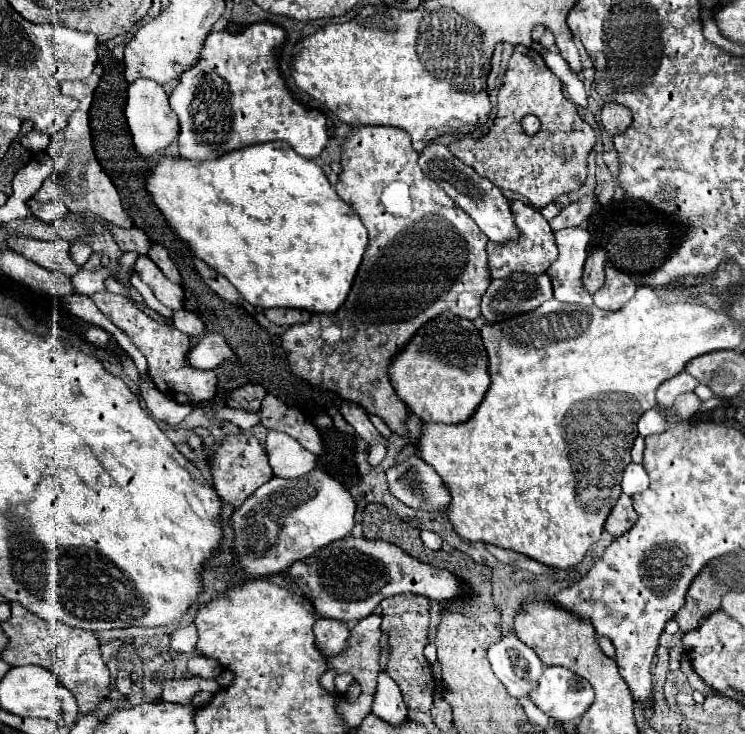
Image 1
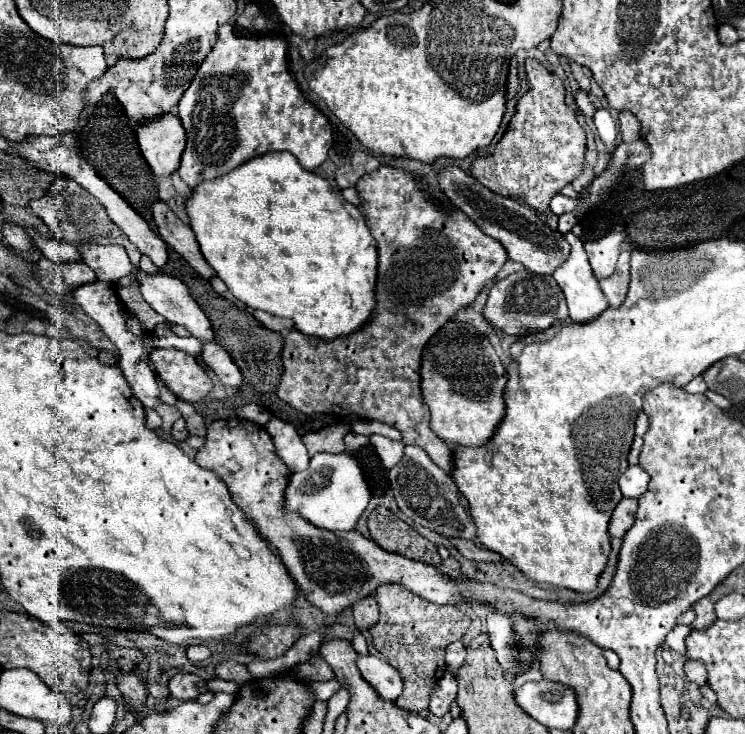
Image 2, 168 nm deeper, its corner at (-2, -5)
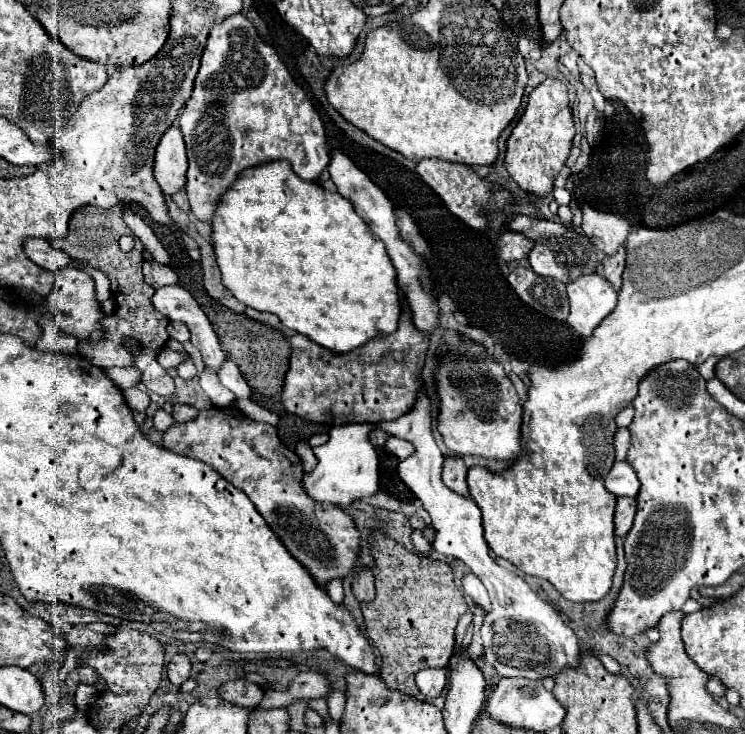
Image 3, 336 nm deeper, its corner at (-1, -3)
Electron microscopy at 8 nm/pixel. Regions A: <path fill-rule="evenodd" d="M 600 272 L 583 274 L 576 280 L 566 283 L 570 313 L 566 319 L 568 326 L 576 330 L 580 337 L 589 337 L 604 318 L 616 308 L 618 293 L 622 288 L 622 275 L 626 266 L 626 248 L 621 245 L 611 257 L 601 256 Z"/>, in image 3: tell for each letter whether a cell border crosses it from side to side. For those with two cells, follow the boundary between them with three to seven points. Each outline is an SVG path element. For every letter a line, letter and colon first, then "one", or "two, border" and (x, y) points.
A: two, border (600, 271), (600, 274), (617, 293)

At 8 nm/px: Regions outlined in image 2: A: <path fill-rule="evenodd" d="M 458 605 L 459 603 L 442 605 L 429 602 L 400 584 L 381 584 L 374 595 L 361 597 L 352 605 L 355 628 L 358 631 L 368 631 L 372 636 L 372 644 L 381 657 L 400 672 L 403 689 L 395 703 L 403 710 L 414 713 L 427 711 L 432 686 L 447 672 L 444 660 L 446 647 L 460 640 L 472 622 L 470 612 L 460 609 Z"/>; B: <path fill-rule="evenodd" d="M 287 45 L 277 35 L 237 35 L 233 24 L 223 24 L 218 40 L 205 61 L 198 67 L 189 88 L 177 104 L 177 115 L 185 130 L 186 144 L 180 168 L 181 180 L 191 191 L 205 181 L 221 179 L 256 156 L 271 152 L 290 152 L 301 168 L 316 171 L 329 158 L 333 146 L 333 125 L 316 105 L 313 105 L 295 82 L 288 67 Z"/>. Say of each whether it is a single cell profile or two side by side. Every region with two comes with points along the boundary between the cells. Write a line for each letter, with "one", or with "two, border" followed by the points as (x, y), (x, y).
A: two, border (373, 595), (372, 597), (378, 606), (378, 618), (366, 630)
B: one

